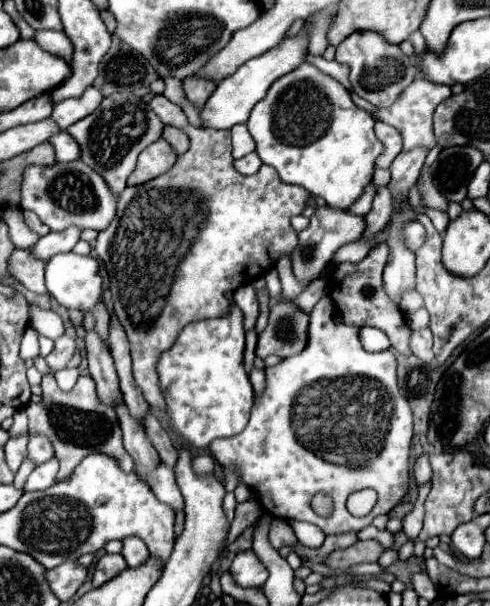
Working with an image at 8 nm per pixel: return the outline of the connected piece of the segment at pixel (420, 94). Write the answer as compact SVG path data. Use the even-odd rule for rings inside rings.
M415 79L403 93L401 97L387 109L379 109L375 113L375 117L387 125L393 125L395 129L399 129L399 133L403 133L403 151L407 149L415 149L415 147L423 147L427 151L431 151L435 147L435 137L431 131L433 125L433 111L435 107L445 101L447 97L451 97L451 87L447 85L435 85L433 81L419 81Z

